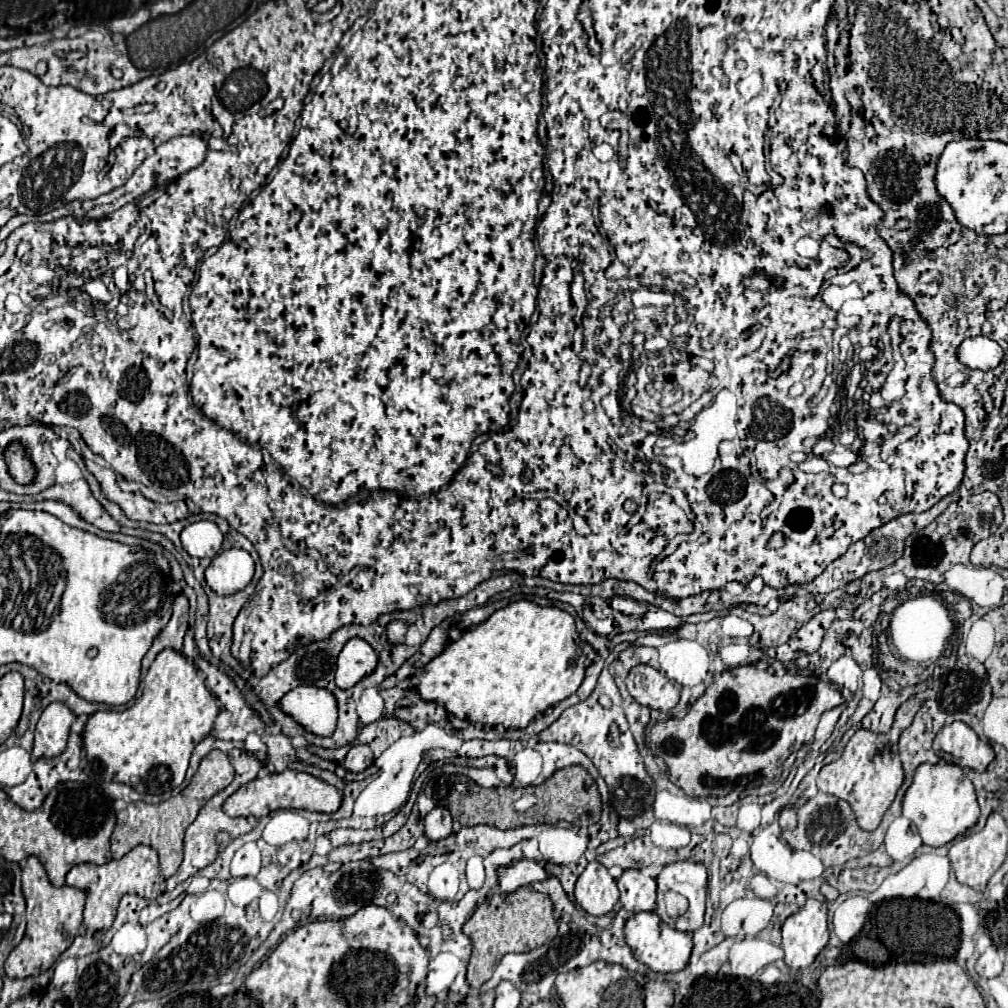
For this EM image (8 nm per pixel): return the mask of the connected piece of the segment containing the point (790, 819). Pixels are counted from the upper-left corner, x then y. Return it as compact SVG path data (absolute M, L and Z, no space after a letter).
M783 808L779 814L779 826L783 830L795 830L797 826L797 810L795 808Z

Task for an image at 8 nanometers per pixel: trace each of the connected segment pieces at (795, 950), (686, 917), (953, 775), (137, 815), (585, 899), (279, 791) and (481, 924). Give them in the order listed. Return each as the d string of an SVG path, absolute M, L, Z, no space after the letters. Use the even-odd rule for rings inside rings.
M809 898L805 906L791 914L783 924L785 964L793 970L809 968L827 942L827 902Z
M685 860L667 864L661 874L657 876L657 914L659 918L683 932L693 932L703 926L705 914L705 900L707 900L707 870L703 864ZM665 892L679 892L687 898L689 908L683 916L667 916L663 896Z
M921 764L915 772L913 784L905 792L903 816L917 826L925 846L945 846L967 828L975 826L979 818L975 788L965 772L955 764Z
M213 750L201 760L199 770L195 772L193 780L177 796L173 796L173 798L165 800L165 802L159 802L159 804L131 802L125 810L121 810L117 814L117 826L115 826L113 834L111 834L113 858L121 858L131 848L135 848L139 844L147 844L159 854L161 874L165 878L173 876L179 870L181 862L183 862L183 836L185 836L187 826L197 818L199 810L205 806L205 802L209 798L213 798L217 792L221 792L225 786L231 784L233 776L235 776L235 770L233 770L233 766L229 762L229 756L225 752L221 752L221 750Z
M587 864L575 884L575 900L587 914L593 916L601 916L613 910L615 902L619 900L619 890L603 864Z
M285 770L279 774L271 774L265 778L255 778L251 782L247 782L245 786L241 786L235 794L231 794L225 804L223 804L223 812L229 816L267 816L269 812L275 812L279 808L303 808L303 810L311 810L311 812L325 812L325 814L333 814L337 812L341 806L341 792L311 776L305 772L297 772L297 770Z
M521 886L511 894L491 894L465 922L463 932L473 942L473 956L467 966L467 982L471 988L481 988L507 952L531 952L543 944L549 944L557 936L553 902L547 894L541 894L529 886Z

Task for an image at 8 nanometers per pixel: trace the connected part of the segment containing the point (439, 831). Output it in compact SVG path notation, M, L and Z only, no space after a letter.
M435 806L425 818L423 818L423 824L425 824L425 836L431 840L431 842L437 842L437 840L443 840L451 834L451 814L447 808L443 806Z

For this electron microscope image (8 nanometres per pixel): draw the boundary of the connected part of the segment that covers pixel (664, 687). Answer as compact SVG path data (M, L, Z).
M647 664L633 666L625 684L627 684L629 694L641 706L667 712L675 708L679 702L679 686L667 680L659 670Z

